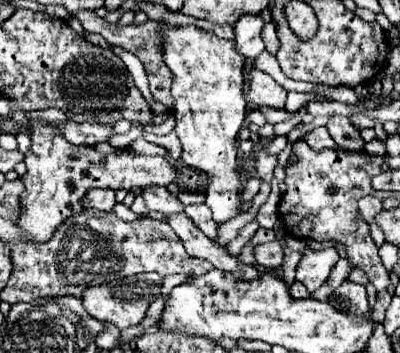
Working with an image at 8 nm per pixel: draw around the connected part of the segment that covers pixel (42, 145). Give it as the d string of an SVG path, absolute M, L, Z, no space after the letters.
M31 121L31 125L33 125L31 149L25 153L27 173L21 177L25 191L19 195L21 217L17 219L17 227L21 229L23 241L31 241L31 243L49 241L61 223L65 223L71 215L81 213L81 209L83 209L81 199L91 189L127 189L129 191L129 189L143 189L143 187L149 187L149 185L169 185L169 183L177 183L185 191L201 191L203 189L203 181L199 181L199 173L191 173L191 169L187 169L187 167L173 169L167 163L165 157L159 157L159 155L129 155L129 153L125 153L125 155L123 153L121 155L117 155L117 153L101 155L87 145L75 147L75 145L67 143L63 139L61 131L51 127L45 121Z

